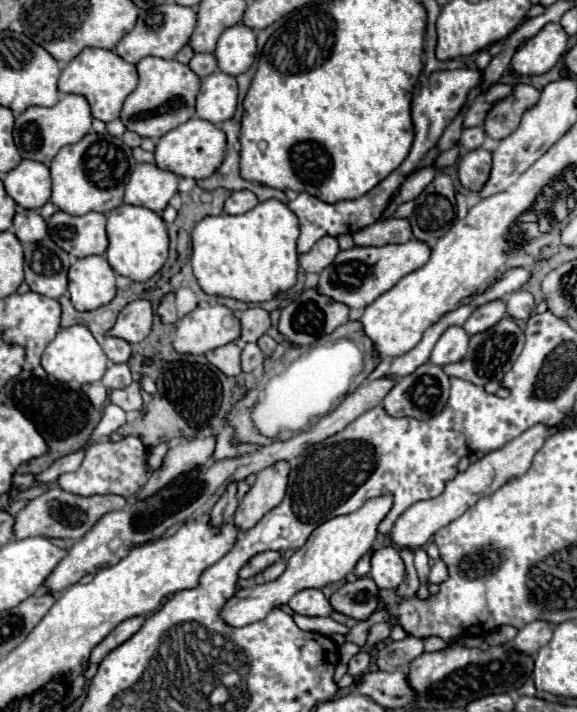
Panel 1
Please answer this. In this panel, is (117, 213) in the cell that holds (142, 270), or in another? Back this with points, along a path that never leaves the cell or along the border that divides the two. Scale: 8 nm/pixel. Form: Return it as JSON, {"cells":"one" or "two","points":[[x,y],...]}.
{"cells":"one","points":[[140,235]]}

